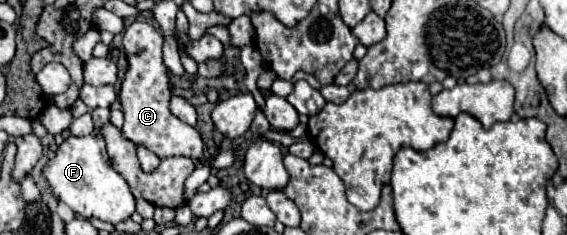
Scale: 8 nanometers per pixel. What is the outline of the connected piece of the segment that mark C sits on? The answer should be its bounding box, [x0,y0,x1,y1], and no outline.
[120,21,204,161]

